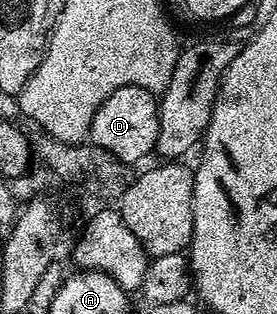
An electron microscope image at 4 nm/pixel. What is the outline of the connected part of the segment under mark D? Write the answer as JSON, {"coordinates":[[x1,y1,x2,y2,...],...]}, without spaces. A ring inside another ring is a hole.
{"coordinates":[[125,85,108,99,96,111,90,124,89,140,110,152,116,160,125,163,142,161,149,153,155,152,154,144,158,138,158,102,159,98,144,87]]}

